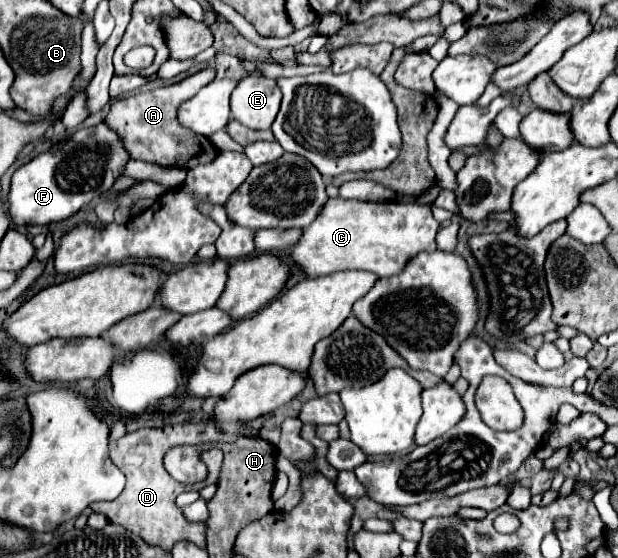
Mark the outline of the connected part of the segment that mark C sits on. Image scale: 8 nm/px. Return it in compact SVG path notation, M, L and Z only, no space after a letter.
M331 197L325 203L325 209L315 217L315 221L303 229L301 239L297 245L289 247L289 259L295 261L307 277L319 277L335 271L357 269L357 271L371 271L377 277L391 277L393 273L401 273L405 263L421 251L435 251L435 235L439 223L431 215L431 207L417 205L417 203L369 203L359 199L343 199Z

